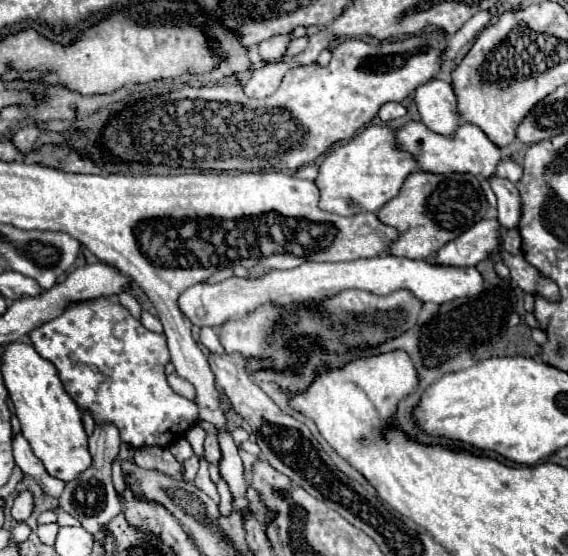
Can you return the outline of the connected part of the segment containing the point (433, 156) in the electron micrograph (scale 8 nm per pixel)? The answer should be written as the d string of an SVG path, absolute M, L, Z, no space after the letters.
M407 121L403 127L395 129L395 143L399 149L407 151L413 155L417 169L427 171L427 173L471 173L475 177L491 177L495 173L497 163L503 159L501 149L495 147L487 135L471 125L471 123L461 123L459 129L451 137L443 137L431 129L427 129L421 121Z

